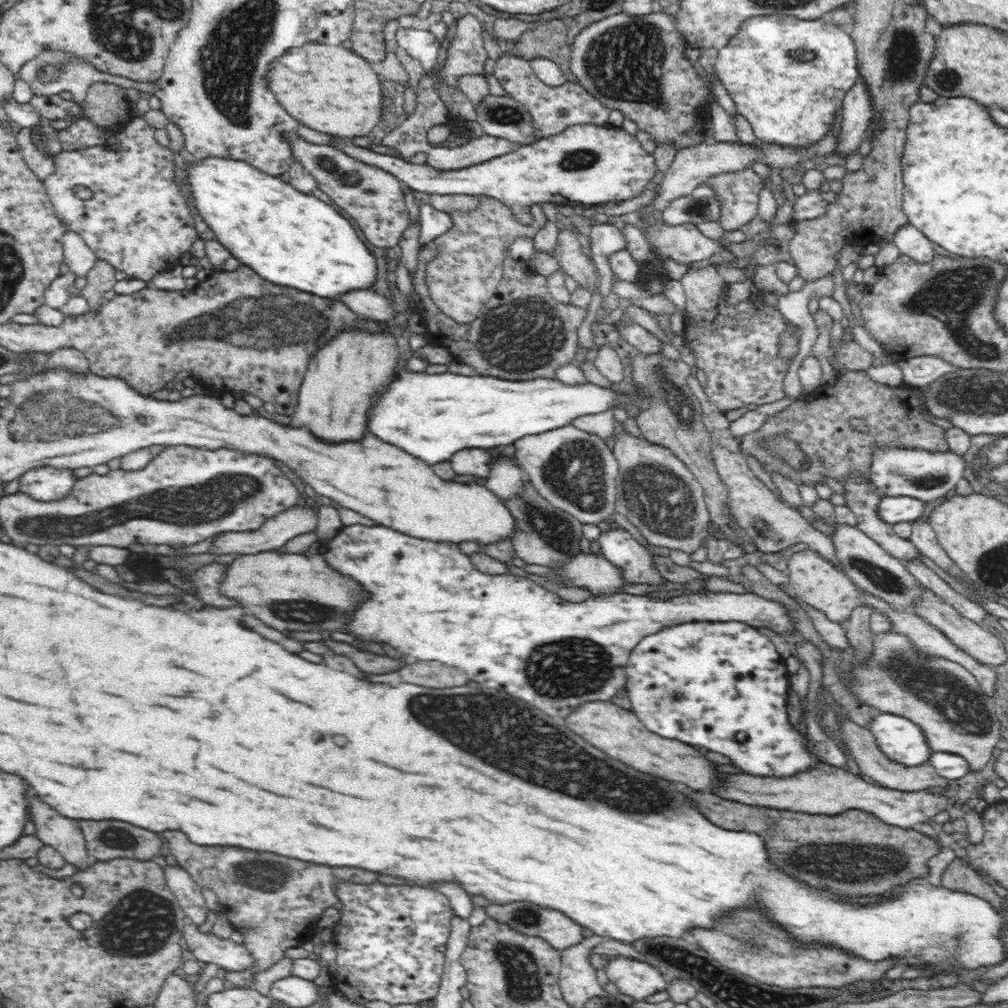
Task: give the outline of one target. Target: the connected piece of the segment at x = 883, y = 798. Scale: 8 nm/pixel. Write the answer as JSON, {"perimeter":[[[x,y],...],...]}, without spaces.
{"perimeter":[[[820,762],[818,768],[796,773],[796,778],[766,777],[748,778],[748,774],[732,772],[715,792],[726,800],[750,806],[784,808],[808,814],[835,815],[846,810],[858,809],[875,814],[886,824],[900,828],[919,827],[948,806],[948,797],[929,790],[901,791],[878,787],[864,781],[846,768]]]}

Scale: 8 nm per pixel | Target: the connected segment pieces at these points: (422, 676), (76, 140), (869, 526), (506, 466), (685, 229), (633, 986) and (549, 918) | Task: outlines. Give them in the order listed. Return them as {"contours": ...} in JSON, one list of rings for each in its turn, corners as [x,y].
{"contours":[[[[412,662],[414,666],[404,666],[394,672],[402,682],[414,682],[426,688],[444,688],[444,686],[466,686],[470,682],[464,670],[446,668],[440,662]]],[[[86,117],[71,123],[68,128],[58,133],[59,142],[63,150],[80,150],[88,146],[104,145],[104,142],[111,136],[112,132],[94,126],[94,123]]],[[[856,470],[856,472],[848,472],[848,474],[844,474],[842,478],[838,478],[837,480],[844,488],[842,496],[846,501],[845,505],[855,514],[857,518],[857,527],[860,528],[864,534],[868,535],[870,538],[872,538],[872,540],[875,540],[886,552],[889,552],[901,562],[919,560],[918,549],[915,547],[915,544],[909,539],[898,536],[896,532],[894,532],[893,525],[884,522],[884,520],[880,518],[877,511],[879,510],[879,504],[882,497],[880,496],[878,488],[871,482],[870,478],[866,478],[859,472],[859,470]]],[[[500,459],[491,466],[489,477],[483,482],[488,490],[504,501],[522,492],[524,478],[524,472],[516,462]]],[[[658,219],[654,222],[646,221],[645,226],[640,228],[640,230],[644,233],[646,241],[650,243],[652,252],[654,252],[654,260],[647,262],[641,268],[642,276],[647,277],[645,281],[640,281],[640,284],[642,284],[644,288],[648,288],[654,280],[663,280],[664,286],[662,286],[662,288],[666,288],[669,279],[668,274],[664,271],[663,261],[661,259],[669,259],[679,265],[689,267],[693,263],[708,260],[711,256],[722,251],[720,244],[704,236],[695,224],[686,223],[670,226],[666,224],[663,219]]],[[[612,956],[604,970],[609,981],[616,984],[620,992],[637,1000],[666,991],[668,987],[665,976],[658,968],[629,956]]],[[[512,902],[508,906],[485,906],[487,915],[498,922],[508,922],[522,934],[543,938],[556,950],[582,942],[588,934],[558,910],[544,910],[530,902]]]]}

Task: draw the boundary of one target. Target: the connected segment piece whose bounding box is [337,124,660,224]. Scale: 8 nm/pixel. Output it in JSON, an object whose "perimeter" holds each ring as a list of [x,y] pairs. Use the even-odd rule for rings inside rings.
{"perimeter":[[[594,124],[568,126],[566,130],[559,132],[559,134],[550,136],[550,138],[542,138],[528,146],[522,146],[522,148],[518,148],[512,154],[504,154],[487,162],[458,170],[435,170],[426,164],[407,163],[394,156],[386,156],[376,148],[354,146],[349,139],[342,142],[337,150],[344,151],[348,157],[360,160],[376,168],[382,168],[382,170],[394,175],[394,177],[414,191],[429,195],[466,194],[469,196],[480,196],[480,198],[494,198],[499,203],[506,205],[506,207],[510,207],[518,221],[524,224],[532,222],[529,208],[535,203],[540,204],[547,201],[564,204],[567,201],[572,201],[572,203],[582,203],[584,207],[587,207],[609,202],[620,204],[640,197],[648,190],[648,185],[655,178],[656,174],[660,172],[653,154],[648,153],[648,150],[640,145],[640,141],[636,139],[636,136],[630,135],[630,132],[626,132],[622,128],[595,126]]]}

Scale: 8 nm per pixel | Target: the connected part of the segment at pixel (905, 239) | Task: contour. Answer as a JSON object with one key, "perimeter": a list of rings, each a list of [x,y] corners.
{"perimeter":[[[904,224],[893,234],[893,243],[900,249],[901,254],[909,256],[912,261],[928,263],[936,253],[935,246],[915,226]]]}

